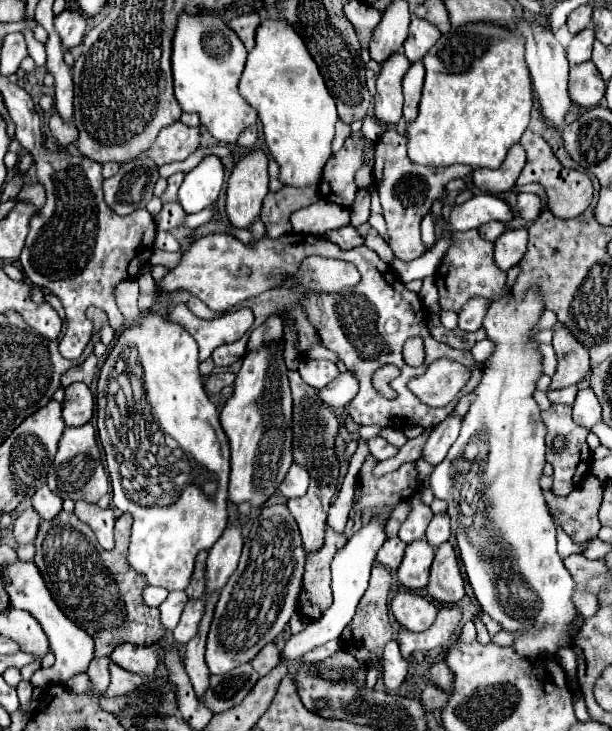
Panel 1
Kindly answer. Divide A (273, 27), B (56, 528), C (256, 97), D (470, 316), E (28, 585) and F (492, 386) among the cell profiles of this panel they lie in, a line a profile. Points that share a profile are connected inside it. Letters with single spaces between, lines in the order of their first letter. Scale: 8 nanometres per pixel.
A C
B
D
E
F

